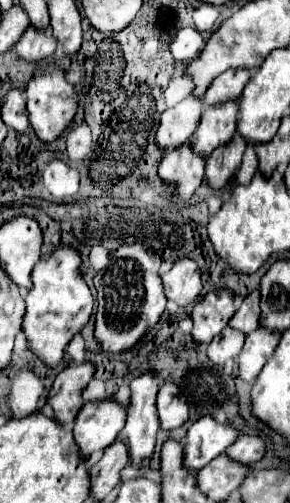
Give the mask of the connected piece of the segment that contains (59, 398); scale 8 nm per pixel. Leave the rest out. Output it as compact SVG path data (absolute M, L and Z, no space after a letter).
M91 363L81 365L69 365L55 377L55 385L49 391L47 403L53 407L53 419L57 419L61 425L69 425L75 421L83 399L81 391L87 387L95 373L95 367Z

